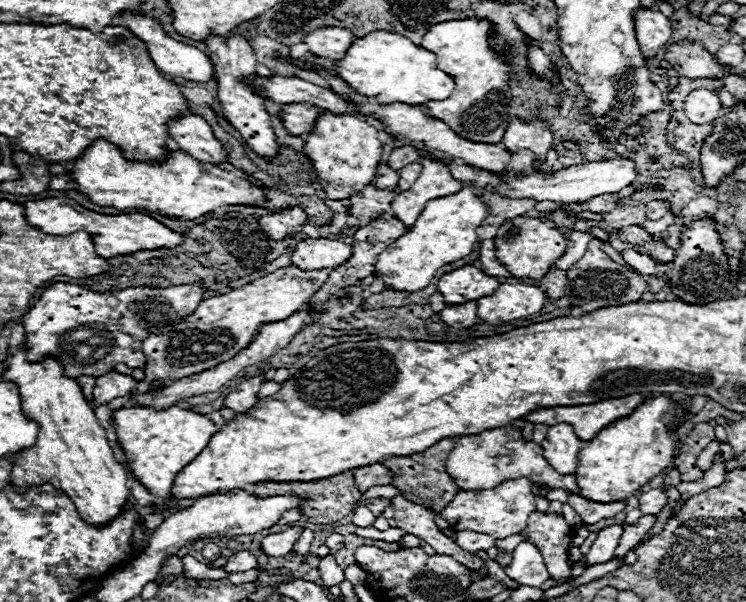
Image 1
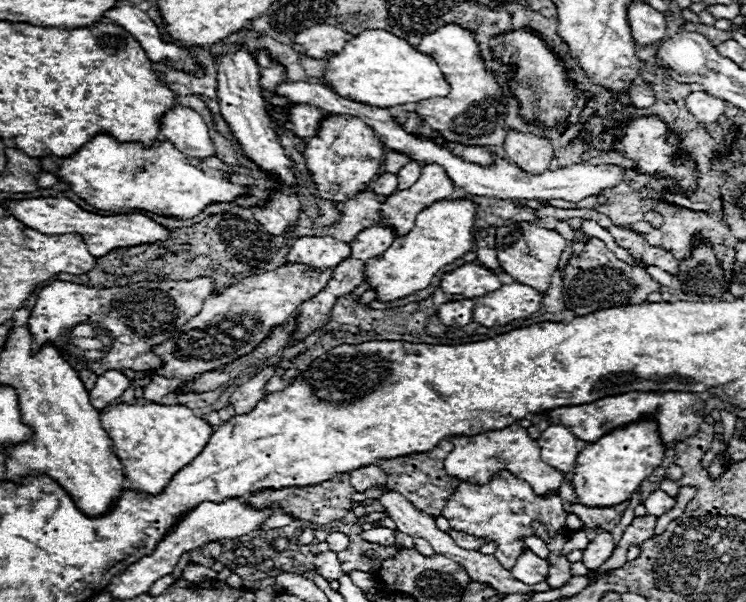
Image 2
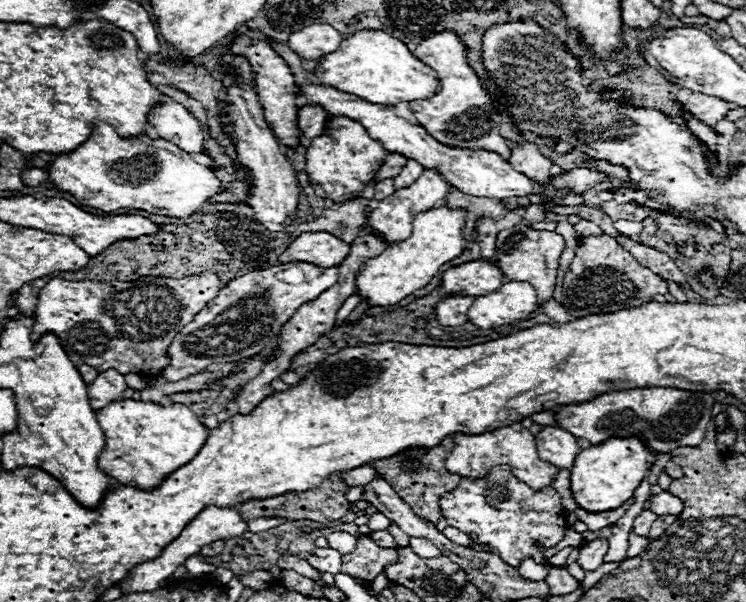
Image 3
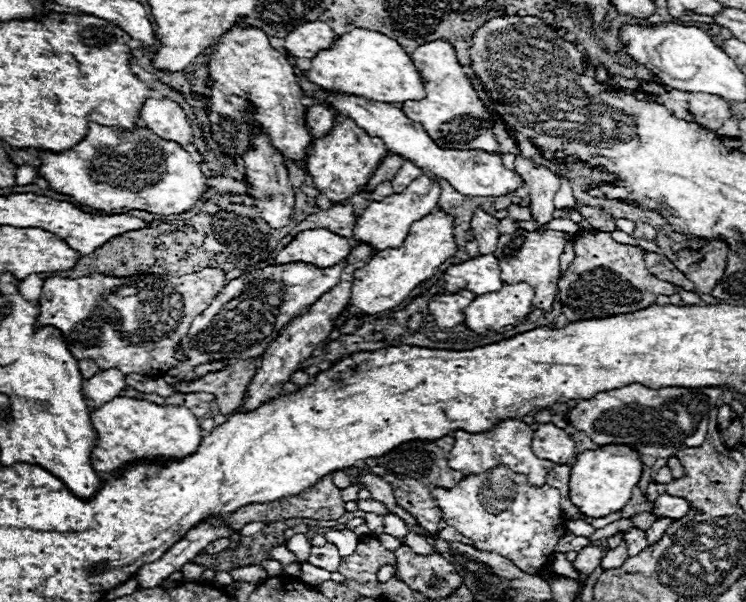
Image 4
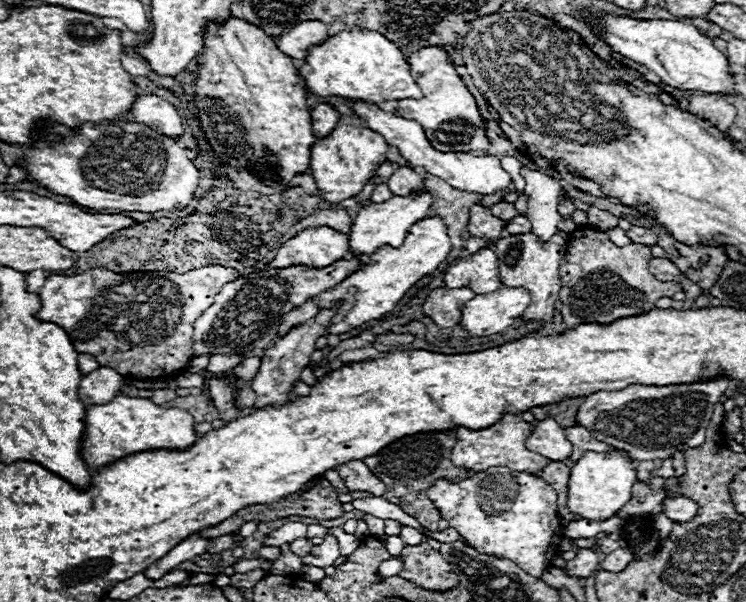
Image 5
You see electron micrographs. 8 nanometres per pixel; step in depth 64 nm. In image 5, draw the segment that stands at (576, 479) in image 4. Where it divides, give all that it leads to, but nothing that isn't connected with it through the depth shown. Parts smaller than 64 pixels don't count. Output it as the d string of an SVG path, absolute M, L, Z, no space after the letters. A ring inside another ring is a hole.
M586 452L572 468L568 480L568 508L586 520L606 520L616 514L628 500L632 484L636 482L636 468L628 456L618 452Z

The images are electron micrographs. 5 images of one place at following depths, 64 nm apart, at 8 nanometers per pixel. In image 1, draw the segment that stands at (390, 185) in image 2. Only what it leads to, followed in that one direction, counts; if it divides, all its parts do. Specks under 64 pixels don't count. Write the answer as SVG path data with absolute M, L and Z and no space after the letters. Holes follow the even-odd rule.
M380 164L372 186L378 186L382 190L394 190L398 186L398 172L388 168L388 164Z

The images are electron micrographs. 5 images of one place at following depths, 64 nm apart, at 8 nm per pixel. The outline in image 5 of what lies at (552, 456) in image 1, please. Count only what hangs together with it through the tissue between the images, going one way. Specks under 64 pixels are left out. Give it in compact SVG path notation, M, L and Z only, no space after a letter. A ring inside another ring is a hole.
M554 418L538 420L526 440L526 448L546 456L548 460L566 460L572 452L572 446L564 436L564 428Z

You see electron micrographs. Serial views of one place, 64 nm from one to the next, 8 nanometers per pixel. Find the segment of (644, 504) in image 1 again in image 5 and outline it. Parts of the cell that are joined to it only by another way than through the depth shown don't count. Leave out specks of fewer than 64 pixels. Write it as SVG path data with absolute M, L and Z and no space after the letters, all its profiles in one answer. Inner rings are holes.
M676 496L676 498L664 502L662 512L674 522L690 522L694 518L694 514L698 512L698 504L690 498Z

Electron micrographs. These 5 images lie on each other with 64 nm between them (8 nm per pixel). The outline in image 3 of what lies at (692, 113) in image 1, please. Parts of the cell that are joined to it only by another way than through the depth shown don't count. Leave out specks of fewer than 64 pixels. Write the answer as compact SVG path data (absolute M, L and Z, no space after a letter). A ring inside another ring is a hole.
M694 92L686 100L686 106L692 112L692 116L706 126L716 126L716 122L722 120L730 110L730 106L720 98L710 98L708 94L698 94L698 92Z

